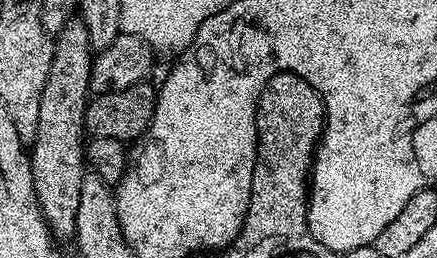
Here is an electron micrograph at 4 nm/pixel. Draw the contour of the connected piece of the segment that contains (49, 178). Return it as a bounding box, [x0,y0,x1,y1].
[28,18,92,241]

